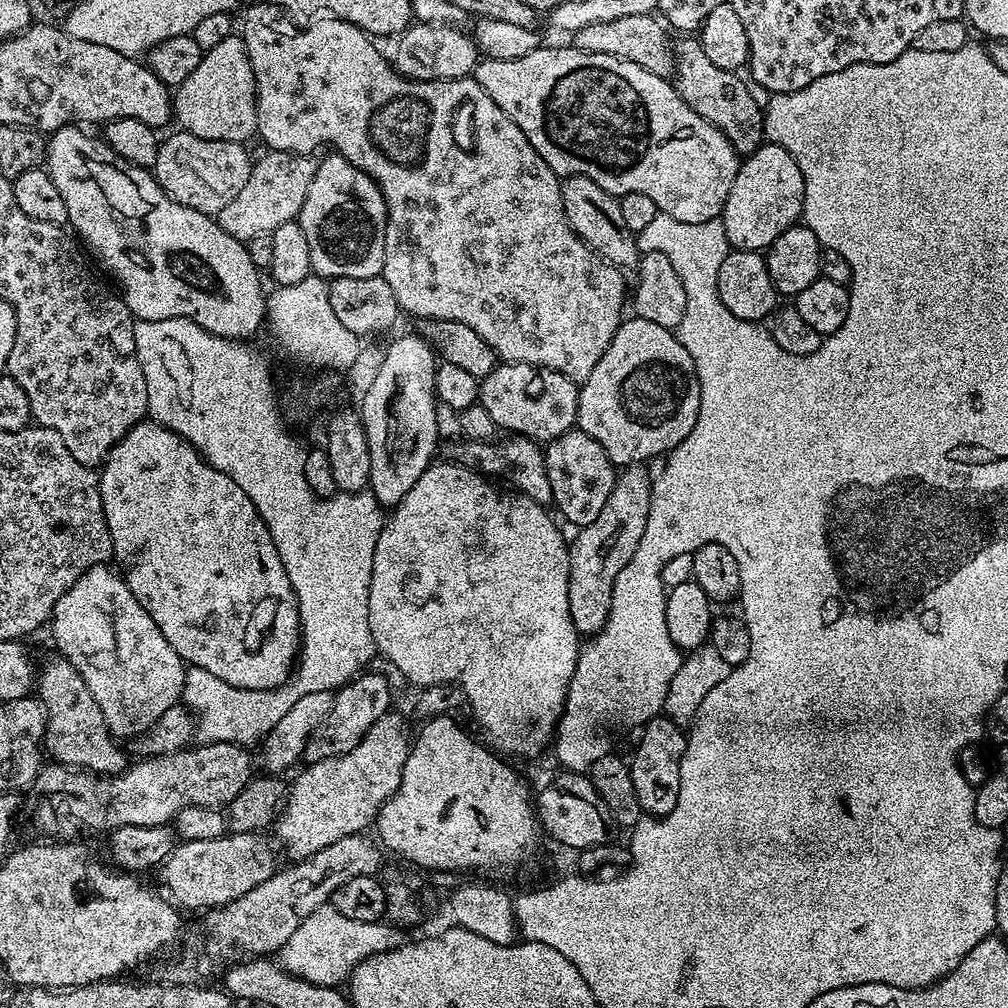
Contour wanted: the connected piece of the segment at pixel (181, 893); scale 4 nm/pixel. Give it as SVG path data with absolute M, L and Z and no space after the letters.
M233 832L218 838L177 843L172 853L158 867L159 887L180 910L211 910L234 902L242 898L242 894L266 882L266 878L277 871L276 856L268 849L268 844L262 837L263 835L254 832Z

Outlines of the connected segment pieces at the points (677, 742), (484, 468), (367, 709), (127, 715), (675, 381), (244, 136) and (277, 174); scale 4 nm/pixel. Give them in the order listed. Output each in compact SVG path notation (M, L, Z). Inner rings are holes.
M663 714L649 720L643 725L640 741L636 744L636 753L630 756L634 794L638 796L641 813L652 818L670 814L674 810L674 802L678 802L678 782L682 754L688 741L685 729Z
M508 434L501 438L488 439L488 438L460 438L448 448L449 457L459 458L465 465L474 466L476 471L481 474L487 474L489 477L496 478L500 475L502 479L509 480L511 487L515 491L522 492L524 495L529 496L534 502L548 506L552 504L552 491L550 490L550 478L546 478L546 462L544 461L544 448L539 443L525 436L518 436L515 434Z
M368 670L363 674L349 680L343 688L333 695L332 709L326 719L316 727L314 734L304 747L303 759L308 764L318 762L322 758L334 758L338 754L346 754L346 750L352 750L358 746L358 742L393 707L392 693L394 688L388 683L388 678L376 670Z
M99 564L83 572L58 598L52 611L50 629L56 639L55 651L65 656L82 674L90 694L98 702L113 737L139 737L166 710L181 703L186 661L162 638L162 630L142 610L123 575Z
M633 315L632 320L628 319L621 319L606 354L602 354L602 358L598 358L598 366L594 366L594 370L590 370L588 377L579 385L580 393L578 394L575 423L575 427L579 431L590 434L590 438L594 438L594 442L598 442L598 446L602 446L602 450L606 450L606 454L616 466L644 464L649 462L648 460L654 459L655 456L663 457L671 452L684 441L686 434L690 434L690 430L694 428L694 422L698 422L698 410L700 409L700 387L698 386L698 374L694 370L694 358L690 358L690 350L686 350L686 346L682 346L682 342L678 342L675 331L658 326L658 322L646 322L646 318L638 315Z
M241 35L227 36L203 53L201 62L173 93L173 115L181 129L200 138L247 143L257 133L256 83Z
M271 150L263 154L265 156L260 161L257 159L253 163L246 186L218 215L222 230L245 242L258 238L258 234L278 230L282 222L296 220L302 210L302 202L306 202L306 190L310 190L310 182L316 173L317 161L311 155Z

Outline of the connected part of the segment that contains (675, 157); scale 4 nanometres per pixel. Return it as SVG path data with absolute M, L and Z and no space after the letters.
M542 46L523 58L509 60L481 59L474 78L530 138L542 162L561 178L585 176L614 197L646 194L654 206L678 222L710 222L723 213L726 194L734 186L741 157L734 146L706 118L694 114L676 92L671 79L642 70L634 62L610 54L590 54L574 46Z

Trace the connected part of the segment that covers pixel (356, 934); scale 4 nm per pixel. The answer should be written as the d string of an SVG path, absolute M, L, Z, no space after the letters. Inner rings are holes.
M332 903L318 906L302 926L290 934L286 946L278 953L278 963L289 976L297 976L311 984L336 988L351 977L352 972L366 958L394 950L402 942L401 929L391 922L357 922L334 910Z

